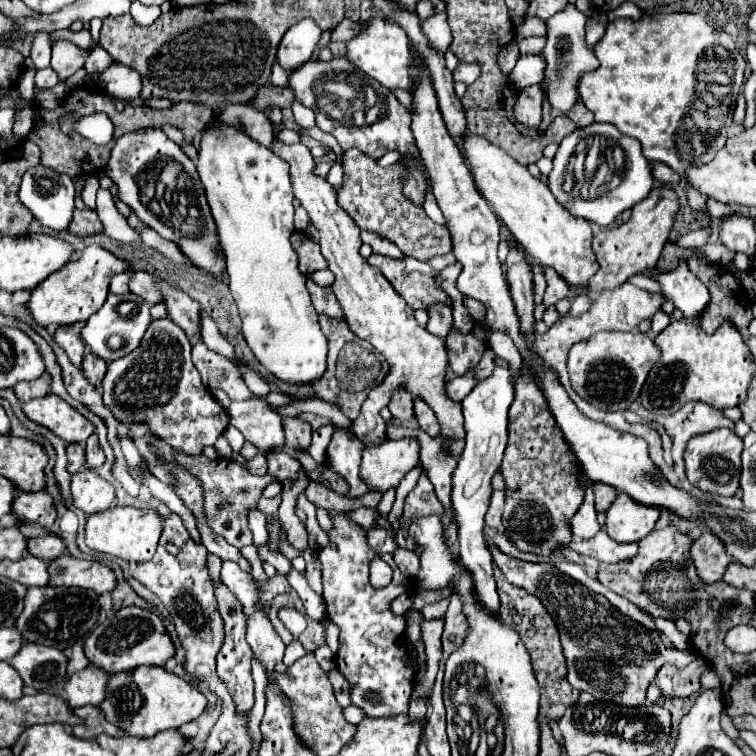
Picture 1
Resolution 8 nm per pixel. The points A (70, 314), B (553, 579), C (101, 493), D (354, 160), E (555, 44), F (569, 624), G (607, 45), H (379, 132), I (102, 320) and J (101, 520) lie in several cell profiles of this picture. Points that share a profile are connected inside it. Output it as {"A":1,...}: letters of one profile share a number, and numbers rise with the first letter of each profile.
{"A":1,"B":2,"C":3,"D":4,"E":5,"F":2,"G":6,"H":7,"I":8,"J":9}

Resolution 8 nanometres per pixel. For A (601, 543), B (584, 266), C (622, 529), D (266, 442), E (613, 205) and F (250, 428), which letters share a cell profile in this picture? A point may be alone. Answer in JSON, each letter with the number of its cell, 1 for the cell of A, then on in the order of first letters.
{"A":1,"B":2,"C":3,"D":4,"E":5,"F":4}

